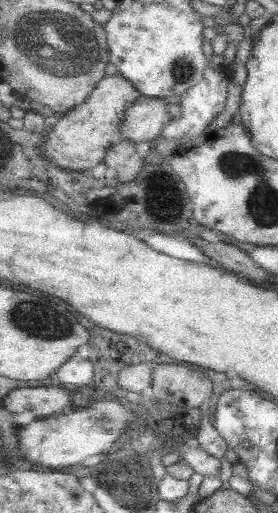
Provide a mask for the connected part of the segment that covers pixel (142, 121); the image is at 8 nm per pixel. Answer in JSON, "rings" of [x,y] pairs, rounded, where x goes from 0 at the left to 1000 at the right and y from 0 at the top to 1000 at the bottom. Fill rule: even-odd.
{"rings":[[[507,191],[493,203],[450,214],[435,265],[478,281],[579,273],[586,253],[622,238],[601,207],[608,195],[594,191]]]}

